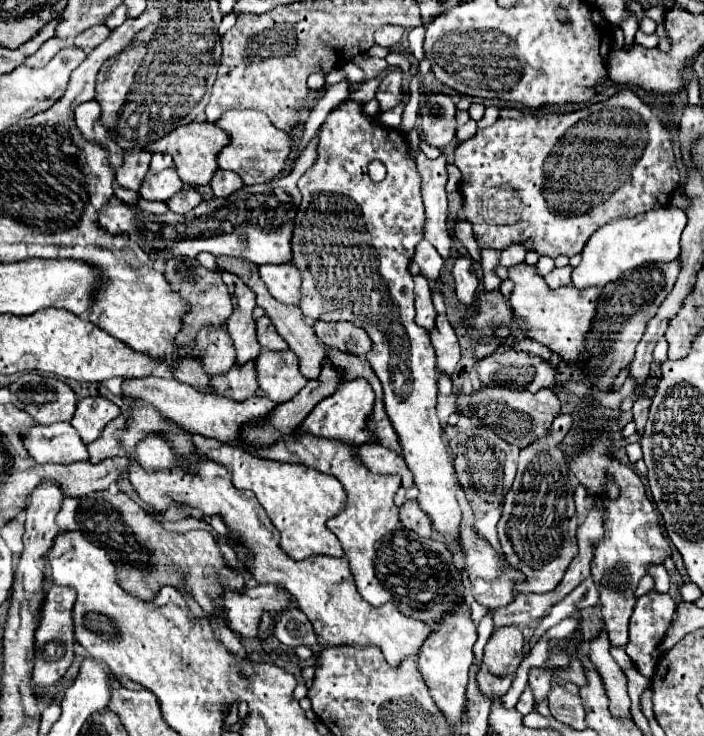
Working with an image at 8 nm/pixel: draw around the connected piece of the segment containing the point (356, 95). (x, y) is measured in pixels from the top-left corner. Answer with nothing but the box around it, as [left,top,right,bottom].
[348,76,380,102]

